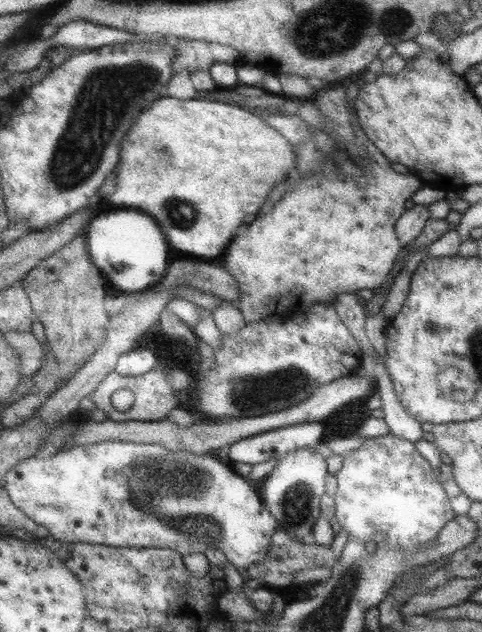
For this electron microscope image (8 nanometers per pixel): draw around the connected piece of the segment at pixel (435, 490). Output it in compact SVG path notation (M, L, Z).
M391 432L366 440L359 450L344 456L343 466L335 476L338 480L338 489L333 496L336 518L341 529L349 535L349 541L374 542L377 549L401 550L401 553L411 550L413 553L417 547L429 547L445 524L458 515L429 461L417 451L415 443Z

